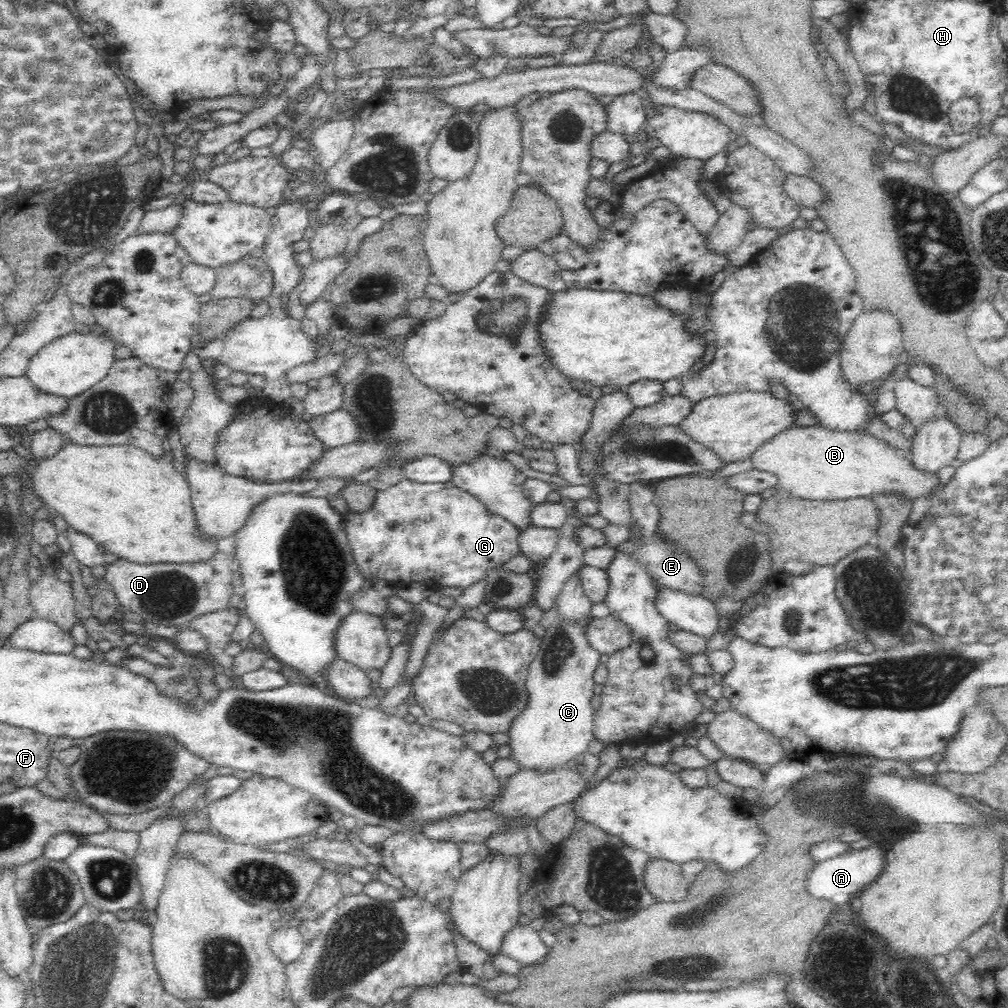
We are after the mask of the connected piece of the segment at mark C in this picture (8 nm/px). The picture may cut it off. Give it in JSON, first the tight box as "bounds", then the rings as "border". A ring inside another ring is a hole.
{"bounds":[507,614,601,769],"border":[[[591,614],[582,620],[559,617],[557,622],[546,628],[541,638],[540,650],[528,668],[528,708],[512,722],[510,732],[507,733],[510,738],[507,744],[512,747],[510,757],[520,761],[521,769],[543,769],[561,765],[588,749],[588,744],[594,740],[595,710],[590,705],[590,698],[593,696],[594,672],[599,666],[601,654],[588,641],[588,624],[592,619]]]}

